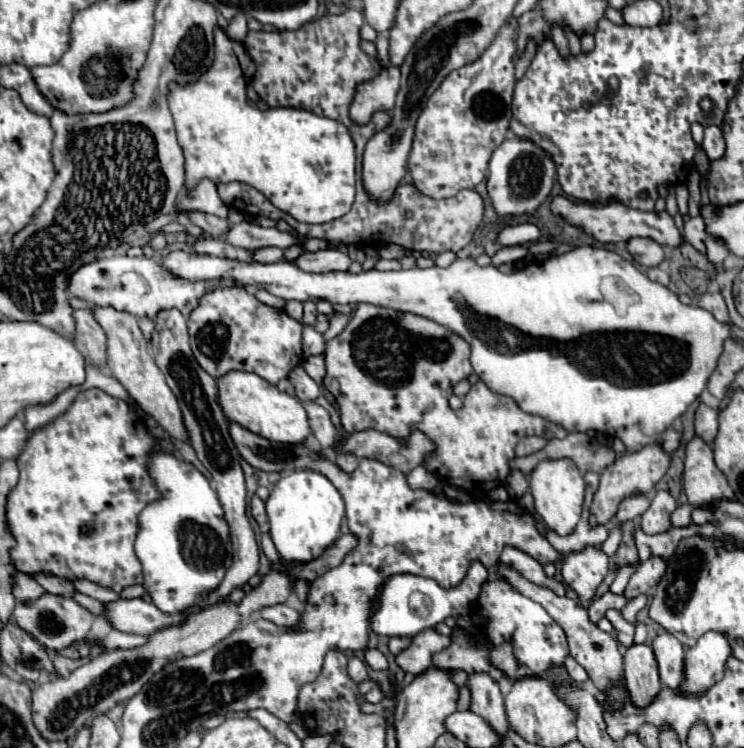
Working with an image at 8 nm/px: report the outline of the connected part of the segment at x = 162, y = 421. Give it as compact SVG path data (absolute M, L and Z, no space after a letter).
M95 308L93 316L107 334L107 362L111 376L125 386L125 390L143 408L143 412L151 414L163 430L167 430L177 440L187 440L187 430L183 426L177 398L167 386L163 372L157 368L153 354L147 348L147 340L139 330L139 320L129 312L117 312L113 308Z

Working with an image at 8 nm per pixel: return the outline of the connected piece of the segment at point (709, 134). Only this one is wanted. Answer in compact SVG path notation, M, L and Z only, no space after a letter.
M719 126L705 128L705 138L703 138L701 146L703 146L703 150L705 150L705 154L709 156L711 162L723 158L723 154L725 154L725 140L723 140L721 128Z

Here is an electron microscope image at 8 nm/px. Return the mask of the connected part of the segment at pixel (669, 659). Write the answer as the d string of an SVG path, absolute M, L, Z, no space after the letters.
M659 632L651 642L655 660L659 664L661 684L675 688L683 680L683 652L685 646L669 632Z

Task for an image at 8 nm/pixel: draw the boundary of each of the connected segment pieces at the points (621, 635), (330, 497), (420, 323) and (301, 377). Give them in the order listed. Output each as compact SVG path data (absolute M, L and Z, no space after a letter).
M609 610L605 616L607 616L607 620L613 624L613 628L617 630L619 642L625 644L625 646L631 646L631 644L633 644L633 636L635 636L635 626L629 624L629 622L621 616L619 610Z
M295 470L285 474L265 504L273 544L285 562L311 562L311 558L319 558L319 554L339 538L345 504L337 488L319 472Z
M357 304L351 320L347 322L345 330L327 342L325 346L325 386L339 402L339 416L345 432L359 432L359 430L383 430L383 434L395 434L395 438L407 438L411 430L419 430L435 442L435 454L423 462L423 468L437 476L441 482L469 488L469 486L487 486L495 488L505 484L511 472L511 458L515 458L513 450L521 438L527 434L543 436L543 438L565 438L567 430L559 424L549 422L541 416L525 414L513 398L493 394L483 382L471 386L467 396L463 398L463 406L459 410L451 410L449 398L453 386L469 378L473 374L471 362L471 348L469 344L455 332L439 326L437 322L411 314L399 312L385 306L375 304Z
M297 366L295 370L291 370L289 382L295 388L295 396L299 400L303 400L303 402L309 402L309 400L315 400L317 396L321 396L321 390L319 390L317 382L301 366Z

